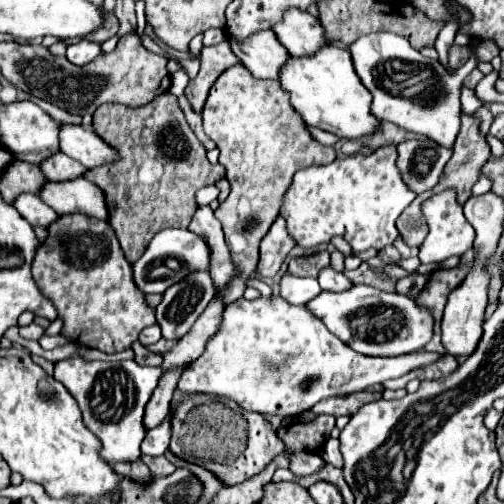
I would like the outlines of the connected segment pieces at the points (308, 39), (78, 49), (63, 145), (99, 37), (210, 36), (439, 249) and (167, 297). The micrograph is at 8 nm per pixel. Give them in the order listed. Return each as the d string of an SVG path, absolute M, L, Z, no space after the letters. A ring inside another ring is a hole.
M299 8L285 10L283 18L273 24L271 30L291 56L309 56L309 52L315 52L321 44L327 44L319 20Z
M81 38L79 42L75 42L67 48L67 58L69 58L69 62L73 62L77 66L89 64L93 58L97 58L97 42Z
M63 124L59 128L59 150L85 168L117 160L117 154L93 130L85 130L79 124Z
M105 12L103 24L97 28L97 32L93 30L93 32L89 34L89 38L91 38L91 40L97 40L97 42L105 42L105 40L109 40L111 36L115 36L117 30L119 30L119 20L115 18L115 14Z
M213 28L203 34L203 46L213 46L223 40L227 40L227 34L225 34L225 30L219 30L219 28Z
M429 206L429 236L419 246L423 264L443 262L471 248L475 230L463 216L461 206Z
M195 270L181 282L167 288L155 308L155 318L161 326L163 338L179 340L185 336L214 294L212 279L205 270Z

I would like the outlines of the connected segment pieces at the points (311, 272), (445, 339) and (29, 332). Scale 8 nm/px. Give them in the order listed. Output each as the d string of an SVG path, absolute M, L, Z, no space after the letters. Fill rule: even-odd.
M321 250L311 256L291 258L289 272L295 276L303 276L303 278L317 278L317 272L321 272L321 268L325 268L325 264L329 264L329 252Z
M481 264L473 266L469 276L463 280L461 286L457 286L449 294L449 302L443 312L441 320L441 344L443 348L453 356L471 356L477 350L477 344L483 336L483 314L487 304L487 286L489 286L489 274Z
M29 324L29 326L23 326L19 328L19 334L23 338L29 338L29 340L39 340L43 334L45 334L45 328L37 326L37 324Z

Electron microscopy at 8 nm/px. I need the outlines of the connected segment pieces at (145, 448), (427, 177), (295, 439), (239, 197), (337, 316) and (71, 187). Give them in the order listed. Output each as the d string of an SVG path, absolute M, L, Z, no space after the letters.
M169 418L165 420L165 424L153 428L147 432L143 444L141 444L141 454L149 454L149 456L161 456L165 454L165 450L169 448Z
M429 138L405 140L397 146L397 152L399 152L397 166L403 174L403 180L417 194L427 192L437 184L443 166L449 162L453 154L451 148L445 148Z
M321 414L313 424L291 424L291 426L281 426L277 434L281 440L285 440L289 450L307 450L307 452L319 452L323 444L329 438L331 428L335 426L335 418Z
M241 64L233 68L241 68L241 78L237 78L235 70L225 70L213 84L203 108L203 130L217 144L221 152L219 162L225 166L227 180L231 182L231 194L219 204L215 216L223 224L233 262L245 272L245 280L237 280L229 288L229 302L243 296L245 282L259 262L259 242L275 222L293 174L301 168L329 164L337 158L335 148L321 146L309 134L307 124L293 112L289 96L281 92L277 80L259 80Z
M353 284L343 292L323 290L305 304L307 312L317 316L331 334L363 356L403 356L423 348L433 336L433 318L407 296L383 292L365 284Z
M75 178L65 182L47 182L43 184L39 196L57 214L81 212L99 220L107 220L109 216L101 188L97 188L93 182L85 178Z

